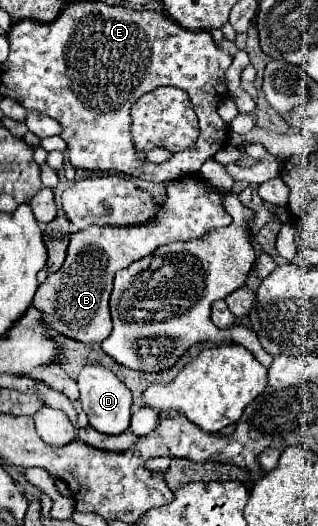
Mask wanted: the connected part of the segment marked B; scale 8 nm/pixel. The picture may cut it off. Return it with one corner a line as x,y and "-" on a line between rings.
183,177
169,181
167,185
167,201
163,203
155,221
137,227
91,225
71,235
67,259
57,273
49,275
39,285
33,299
33,307
41,311
41,321
45,319
47,327
81,343
101,343
113,329
109,295
113,289
115,271
129,267
133,261
145,257
161,245
171,241
189,241
231,223
231,215
225,213
221,205
221,193
207,187
203,181

